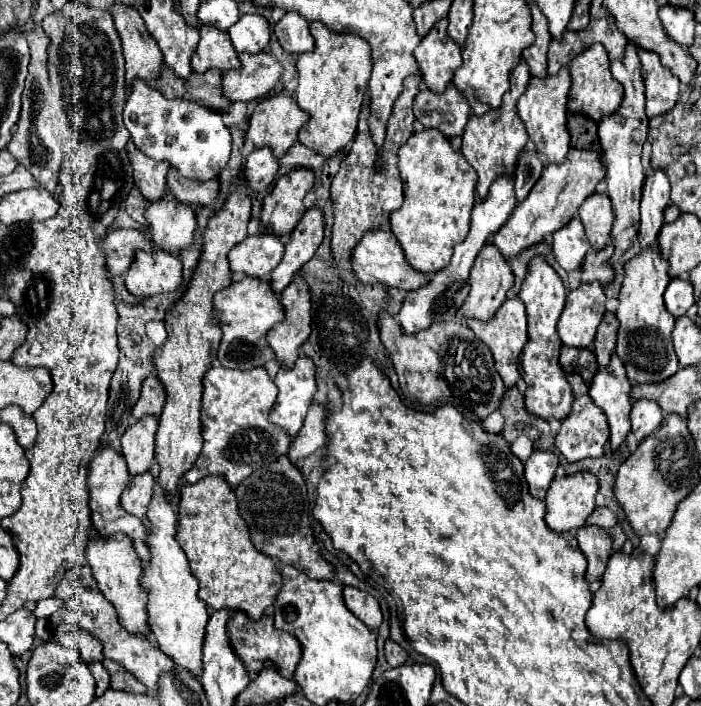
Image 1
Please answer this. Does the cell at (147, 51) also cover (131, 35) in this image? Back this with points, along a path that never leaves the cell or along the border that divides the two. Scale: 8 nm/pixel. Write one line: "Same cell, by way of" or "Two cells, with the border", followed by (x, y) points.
Same cell, by way of (139, 44)

